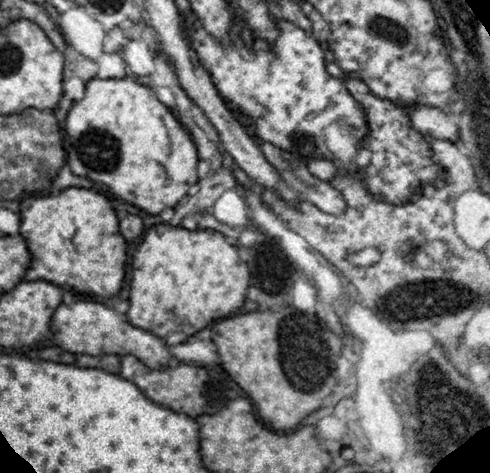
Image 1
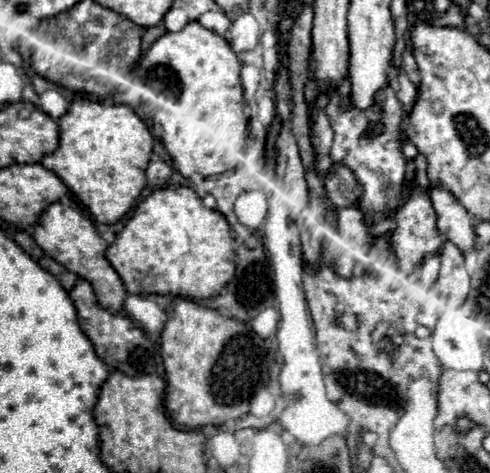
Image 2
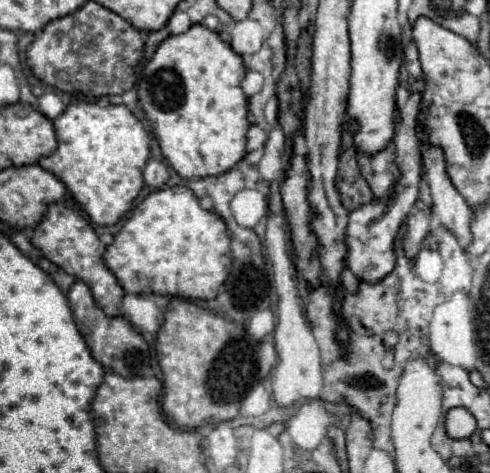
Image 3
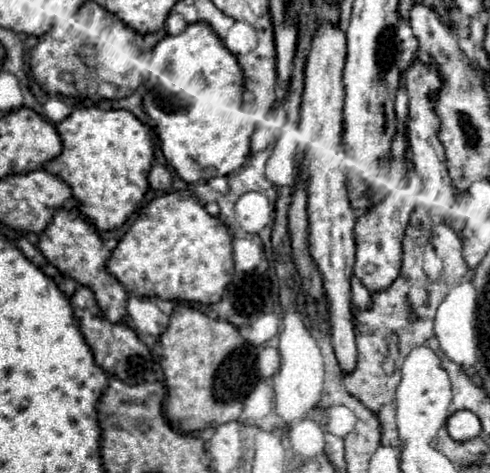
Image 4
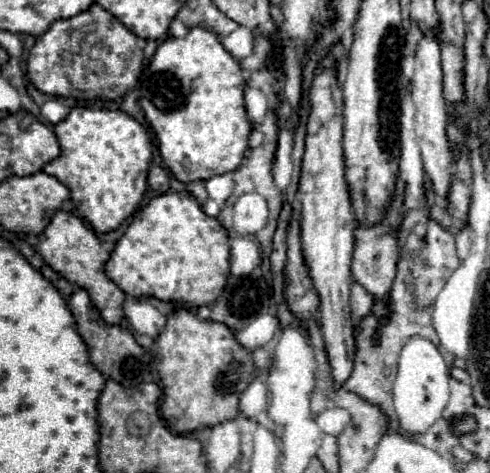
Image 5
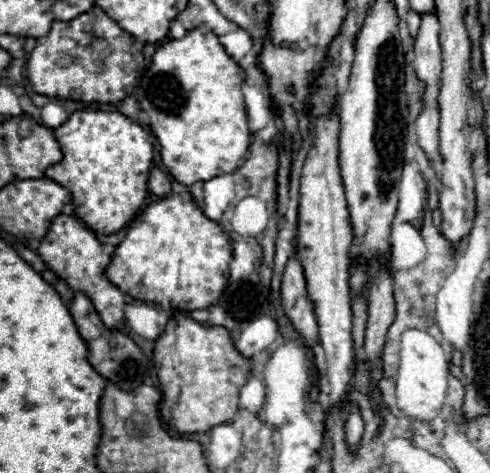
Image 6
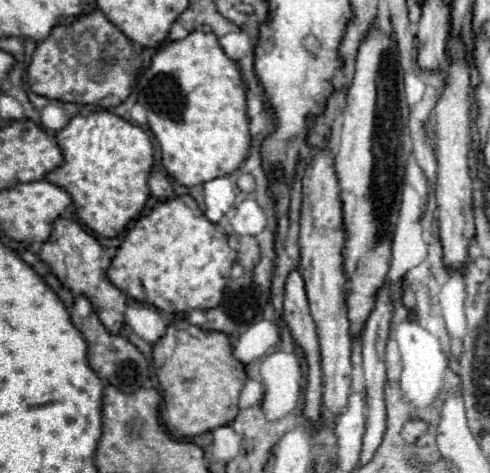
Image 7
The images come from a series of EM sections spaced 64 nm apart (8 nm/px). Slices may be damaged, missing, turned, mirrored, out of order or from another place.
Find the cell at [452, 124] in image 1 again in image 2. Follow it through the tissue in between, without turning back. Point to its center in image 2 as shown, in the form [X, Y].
[455, 223]

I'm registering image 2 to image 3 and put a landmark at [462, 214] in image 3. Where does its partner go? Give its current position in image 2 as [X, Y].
[459, 212]

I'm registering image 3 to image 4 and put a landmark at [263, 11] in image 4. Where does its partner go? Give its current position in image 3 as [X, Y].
[266, 13]

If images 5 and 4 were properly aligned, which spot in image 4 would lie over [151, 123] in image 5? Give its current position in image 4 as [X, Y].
[154, 125]

